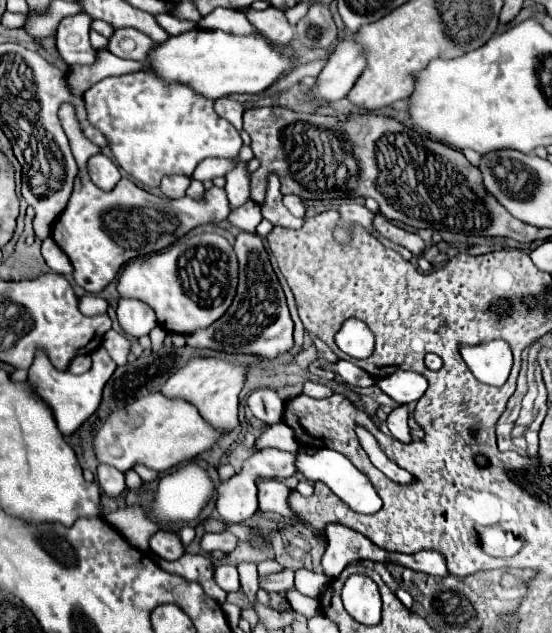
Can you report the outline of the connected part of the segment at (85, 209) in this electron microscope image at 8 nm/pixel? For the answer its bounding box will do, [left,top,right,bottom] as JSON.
[51,102,231,294]

